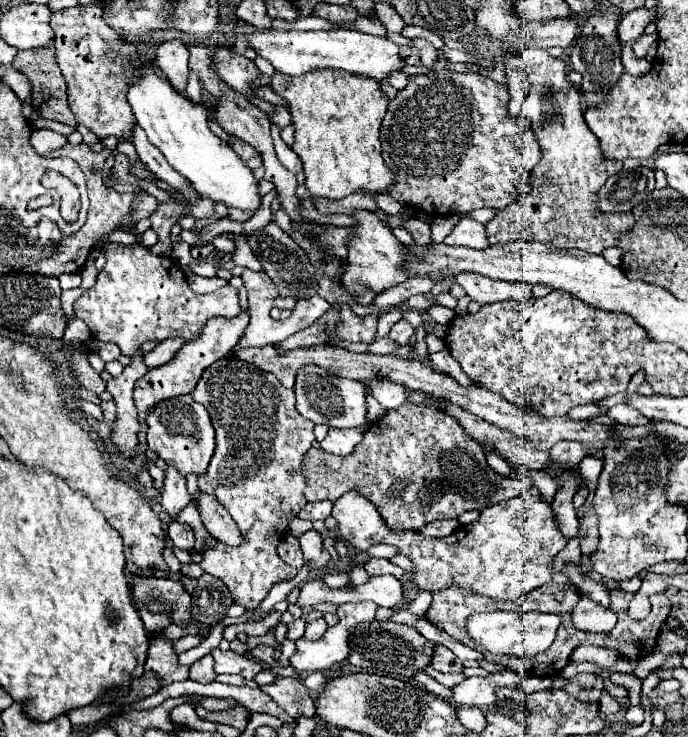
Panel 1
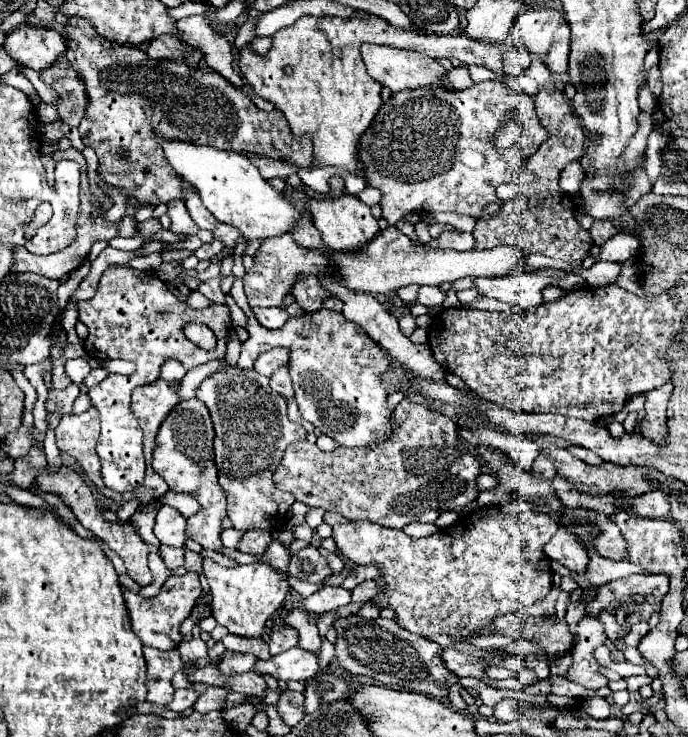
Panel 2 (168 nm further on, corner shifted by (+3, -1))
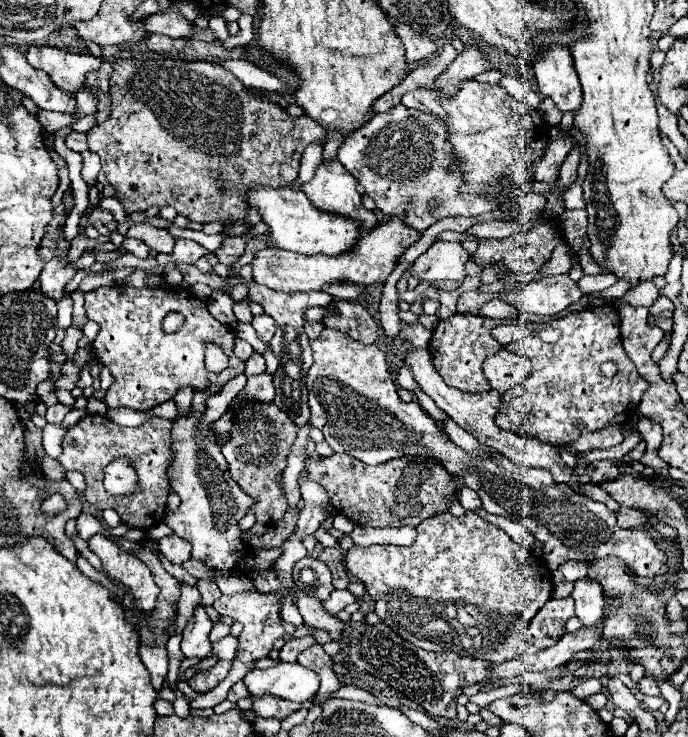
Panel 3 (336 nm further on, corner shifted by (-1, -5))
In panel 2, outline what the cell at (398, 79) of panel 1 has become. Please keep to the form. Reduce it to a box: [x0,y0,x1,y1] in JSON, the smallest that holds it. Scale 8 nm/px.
[443,67,474,90]

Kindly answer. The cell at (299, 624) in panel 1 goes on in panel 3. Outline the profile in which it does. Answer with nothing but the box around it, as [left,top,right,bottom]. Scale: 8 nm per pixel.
[281,636,315,662]

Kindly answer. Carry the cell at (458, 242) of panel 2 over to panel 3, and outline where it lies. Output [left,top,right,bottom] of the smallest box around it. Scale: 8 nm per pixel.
[411,242,469,282]

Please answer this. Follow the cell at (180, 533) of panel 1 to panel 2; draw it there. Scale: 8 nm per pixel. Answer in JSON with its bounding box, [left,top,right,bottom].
[185,548,203,574]

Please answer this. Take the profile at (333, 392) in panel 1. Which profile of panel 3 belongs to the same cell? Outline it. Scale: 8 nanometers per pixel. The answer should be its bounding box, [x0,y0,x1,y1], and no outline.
[307,328,669,578]

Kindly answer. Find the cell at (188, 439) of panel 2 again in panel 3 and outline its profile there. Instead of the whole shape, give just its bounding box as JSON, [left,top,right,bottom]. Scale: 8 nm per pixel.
[163,396,255,572]

